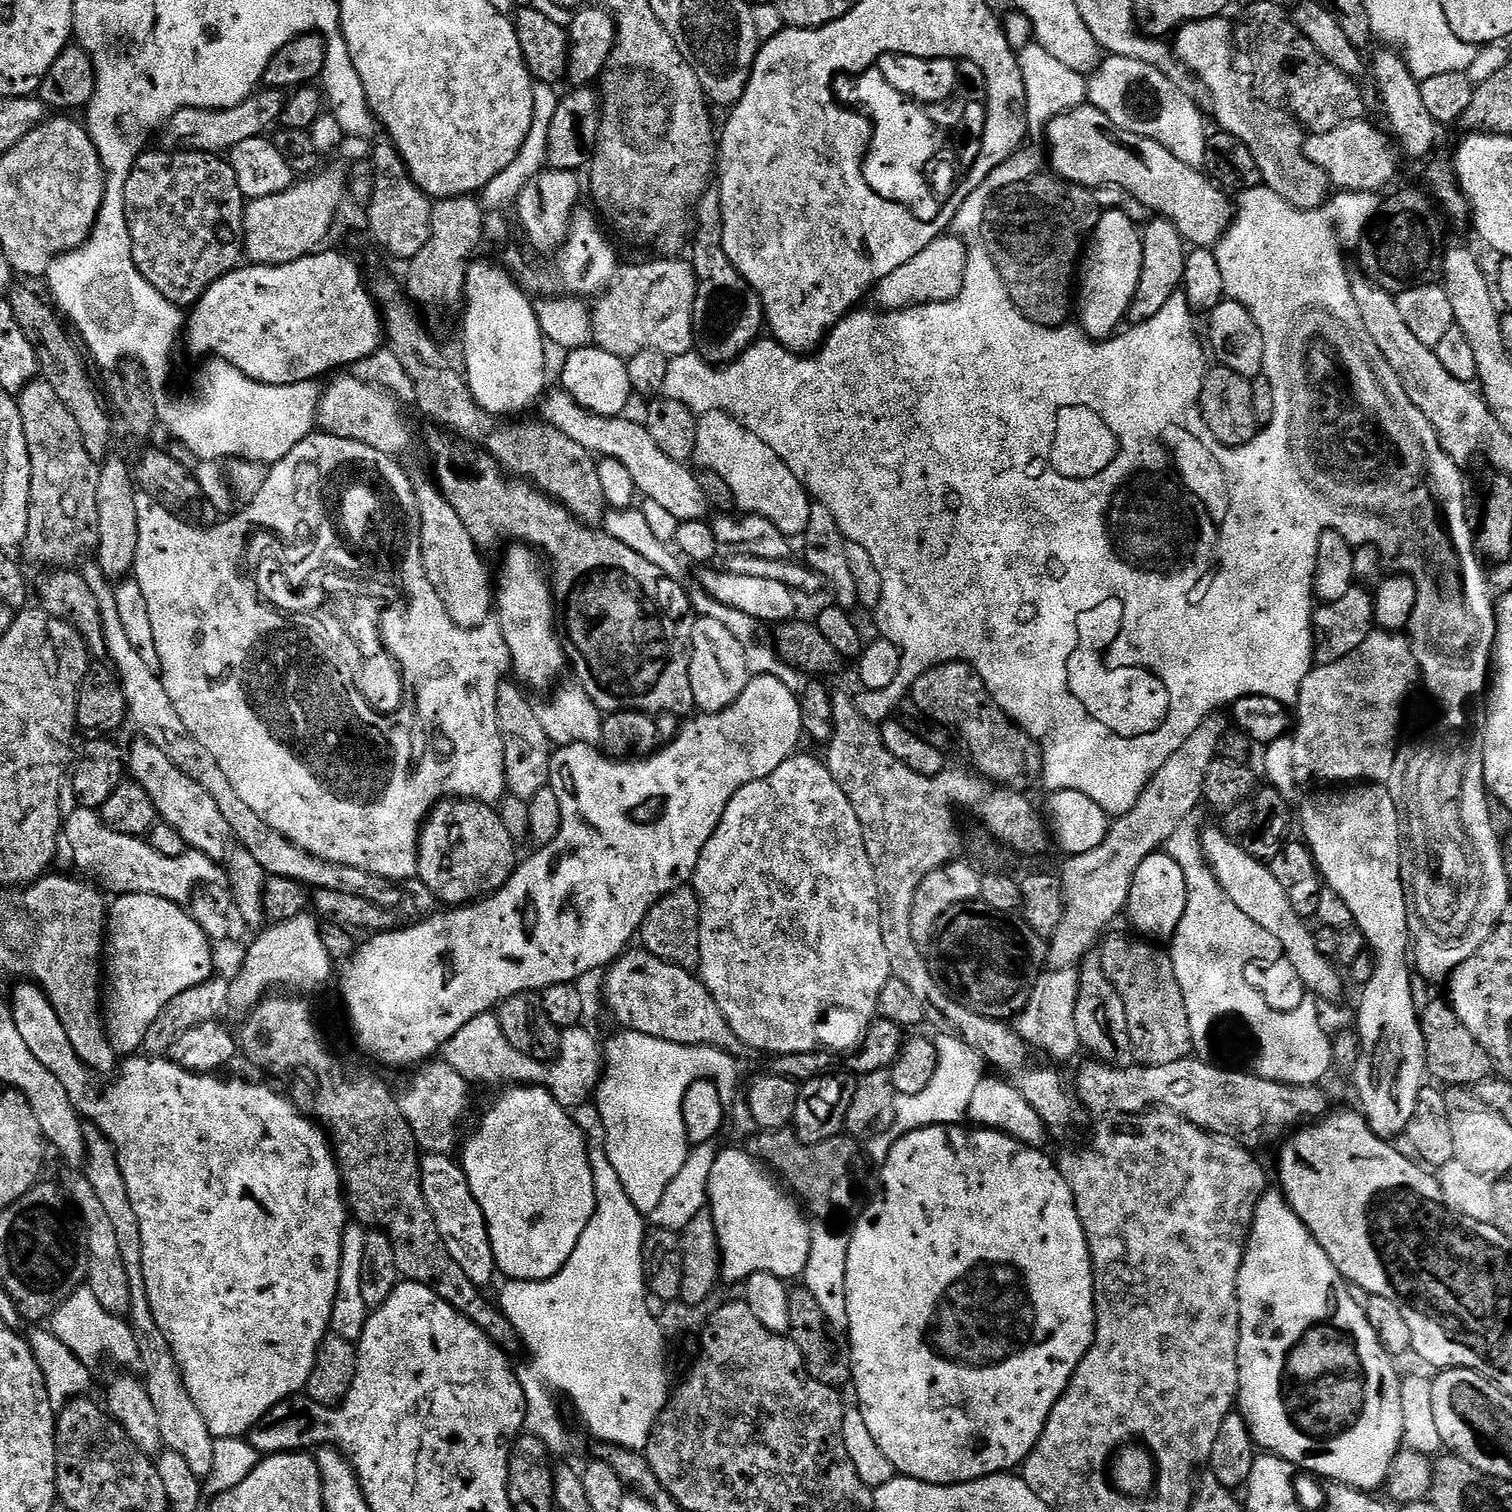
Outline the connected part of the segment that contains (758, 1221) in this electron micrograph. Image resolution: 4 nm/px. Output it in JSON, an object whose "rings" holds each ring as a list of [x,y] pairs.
{"rings":[[[724,1148],[718,1152],[710,1173],[707,1207],[718,1230],[720,1271],[725,1281],[736,1285],[759,1272],[773,1272],[780,1280],[792,1282],[795,1276],[796,1279],[803,1277],[807,1268],[812,1229],[809,1222],[804,1221],[801,1205],[787,1191],[780,1192],[777,1177],[753,1153],[752,1156],[740,1148]]]}

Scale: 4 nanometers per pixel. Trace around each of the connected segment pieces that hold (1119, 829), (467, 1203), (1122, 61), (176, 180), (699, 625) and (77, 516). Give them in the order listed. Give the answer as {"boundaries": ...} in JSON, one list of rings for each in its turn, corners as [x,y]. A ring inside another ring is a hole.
{"boundaries":[[[[1213,714],[1205,718],[1202,726],[1198,726],[1198,730],[1194,730],[1194,734],[1190,734],[1190,738],[1186,738],[1186,742],[1182,742],[1182,746],[1178,746],[1174,754],[1170,754],[1166,766],[1162,766],[1162,770],[1158,770],[1158,774],[1152,776],[1152,780],[1140,795],[1140,801],[1135,807],[1131,808],[1125,816],[1117,816],[1111,821],[1106,838],[1102,838],[1102,846],[1094,846],[1094,850],[1089,850],[1087,854],[1078,854],[1063,861],[1064,869],[1059,869],[1058,875],[1060,885],[1064,888],[1064,913],[1062,920],[1058,922],[1058,930],[1054,930],[1054,934],[1047,941],[1046,964],[1051,971],[1076,968],[1084,957],[1101,943],[1102,937],[1109,931],[1107,928],[1119,916],[1121,919],[1122,913],[1127,909],[1130,882],[1134,882],[1134,874],[1138,874],[1138,866],[1142,866],[1142,862],[1146,862],[1150,854],[1161,851],[1162,846],[1167,845],[1168,839],[1174,834],[1174,830],[1178,830],[1178,826],[1191,817],[1188,815],[1196,807],[1201,807],[1206,770],[1210,770],[1212,763],[1218,759],[1220,739],[1230,728],[1229,717],[1225,716]]],[[[432,1153],[421,1157],[423,1197],[426,1198],[426,1204],[434,1216],[435,1225],[438,1226],[438,1232],[454,1262],[465,1271],[466,1278],[469,1278],[470,1282],[486,1288],[498,1274],[489,1230],[482,1208],[478,1206],[474,1194],[470,1193],[469,1180],[465,1176],[463,1167],[457,1161],[455,1163],[452,1158],[448,1154]]],[[[1035,42],[1019,49],[1017,60],[1026,85],[1030,142],[1025,143],[1019,152],[1006,158],[1002,166],[990,170],[990,178],[986,178],[986,182],[982,182],[982,186],[978,186],[978,190],[974,190],[974,194],[970,194],[966,202],[962,202],[952,222],[953,233],[979,233],[984,227],[984,215],[993,196],[1006,190],[1006,186],[1014,186],[1018,182],[1026,182],[1029,178],[1039,175],[1043,169],[1042,164],[1045,165],[1046,162],[1046,148],[1043,140],[1049,122],[1080,107],[1087,101],[1096,109],[1102,110],[1122,130],[1129,130],[1139,136],[1151,138],[1152,141],[1164,146],[1166,150],[1170,150],[1170,154],[1186,166],[1204,168],[1206,142],[1209,135],[1202,114],[1195,104],[1197,101],[1185,94],[1174,82],[1170,82],[1156,67],[1149,66],[1146,62],[1139,62],[1138,59],[1108,56],[1086,79],[1085,75],[1070,70]],[[1086,82],[1088,82],[1088,88]]],[[[145,150],[140,153],[136,165],[130,170],[130,178],[126,178],[126,190],[124,191],[124,209],[126,210],[126,222],[130,230],[130,242],[132,243],[132,257],[136,268],[166,298],[171,304],[175,304],[181,310],[191,309],[206,294],[206,290],[218,282],[228,272],[236,271],[244,256],[244,205],[246,197],[238,186],[238,178],[234,174],[231,163],[227,159],[210,152],[166,152],[163,150]]],[[[699,617],[692,625],[692,657],[690,686],[694,686],[694,702],[701,713],[726,710],[746,690],[750,675],[746,666],[746,650],[726,626],[714,618]]],[[[37,378],[22,390],[16,405],[22,414],[22,430],[26,434],[26,446],[30,450],[30,522],[22,545],[23,559],[29,565],[37,564],[43,570],[72,570],[87,561],[98,546],[98,478],[100,464],[86,451],[82,443],[82,430],[70,410],[58,398],[54,386],[43,378]]]]}

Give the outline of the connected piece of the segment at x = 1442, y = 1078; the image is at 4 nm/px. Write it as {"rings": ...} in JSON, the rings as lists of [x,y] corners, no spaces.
{"rings":[[[1433,999],[1420,1015],[1428,1063],[1427,1075],[1431,1079],[1433,1076],[1437,1080],[1433,1081],[1440,1086],[1471,1089],[1493,1075],[1492,1059],[1478,1042],[1478,1038],[1474,1038],[1474,1034],[1470,1034],[1470,1030],[1462,1026],[1462,1018],[1454,1014],[1451,1004],[1440,1000]]]}

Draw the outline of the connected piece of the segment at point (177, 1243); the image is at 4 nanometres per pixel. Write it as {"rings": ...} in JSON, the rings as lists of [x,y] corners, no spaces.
{"rings":[[[20,982],[17,984],[20,985],[12,992],[10,1007],[14,1022],[18,1026],[18,1034],[22,1034],[22,1039],[26,1041],[26,1046],[30,1046],[30,1054],[34,1054],[34,1058],[38,1058],[38,1062],[42,1062],[42,1066],[46,1066],[46,1070],[50,1070],[50,1074],[54,1074],[54,1078],[58,1078],[58,1082],[62,1082],[62,1087],[65,1088],[66,1094],[70,1094],[70,1102],[74,1106],[76,1113],[87,1121],[91,1127],[99,1128],[100,1133],[114,1146],[116,1157],[118,1158],[118,1166],[122,1170],[122,1178],[126,1178],[126,1194],[130,1194],[130,1206],[134,1206],[134,1214],[138,1214],[138,1226],[140,1227],[140,1237],[142,1238],[142,1274],[146,1278],[146,1298],[150,1298],[150,1310],[154,1310],[154,1322],[158,1322],[158,1330],[162,1330],[162,1334],[166,1334],[166,1342],[170,1342],[170,1350],[174,1354],[177,1366],[182,1370],[186,1394],[190,1394],[190,1398],[194,1398],[194,1403],[198,1406],[198,1411],[202,1414],[202,1419],[206,1422],[210,1434],[215,1436],[217,1440],[234,1438],[235,1436],[241,1438],[247,1437],[248,1433],[255,1428],[256,1423],[274,1406],[278,1406],[284,1400],[291,1400],[297,1394],[305,1391],[311,1371],[314,1370],[320,1343],[322,1343],[324,1337],[330,1332],[332,1307],[334,1306],[334,1298],[338,1290],[338,1274],[340,1273],[340,1263],[342,1262],[342,1238],[344,1237],[345,1228],[350,1223],[350,1213],[344,1194],[344,1185],[340,1183],[340,1168],[336,1164],[336,1154],[329,1141],[328,1133],[324,1131],[317,1121],[297,1110],[296,1105],[292,1103],[291,1099],[283,1091],[280,1091],[281,1093],[275,1092],[274,1089],[267,1088],[264,1084],[247,1084],[244,1080],[219,1080],[221,1077],[216,1074],[200,1076],[197,1072],[182,1070],[182,1066],[172,1063],[167,1058],[149,1058],[144,1054],[133,1055],[119,1065],[118,1071],[109,1079],[113,1079],[109,1084],[103,1084],[100,1081],[103,1079],[93,1072],[92,1069],[87,1068],[82,1062],[82,1058],[78,1058],[78,1054],[74,1050],[70,1038],[66,1038],[66,1030],[62,1026],[62,1022],[54,1010],[54,1006],[49,1002],[48,995],[45,994],[43,988],[31,982]]]}

